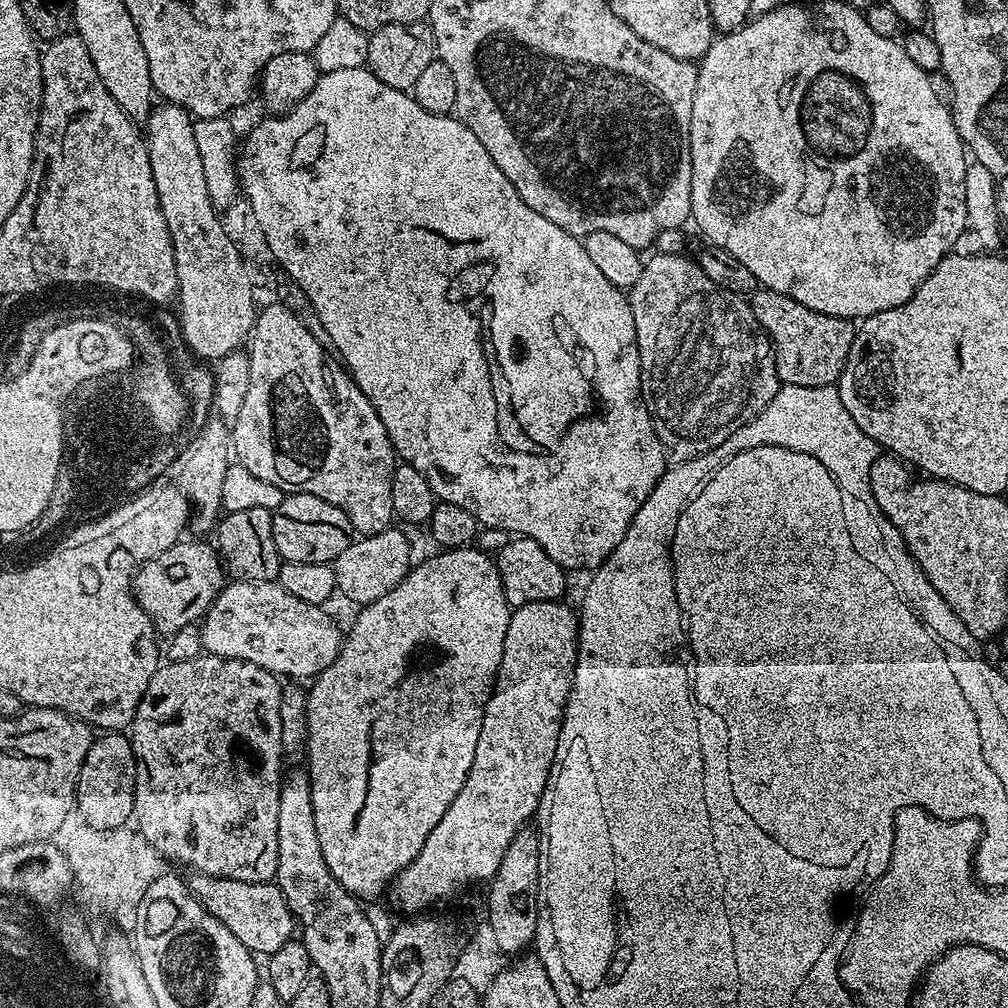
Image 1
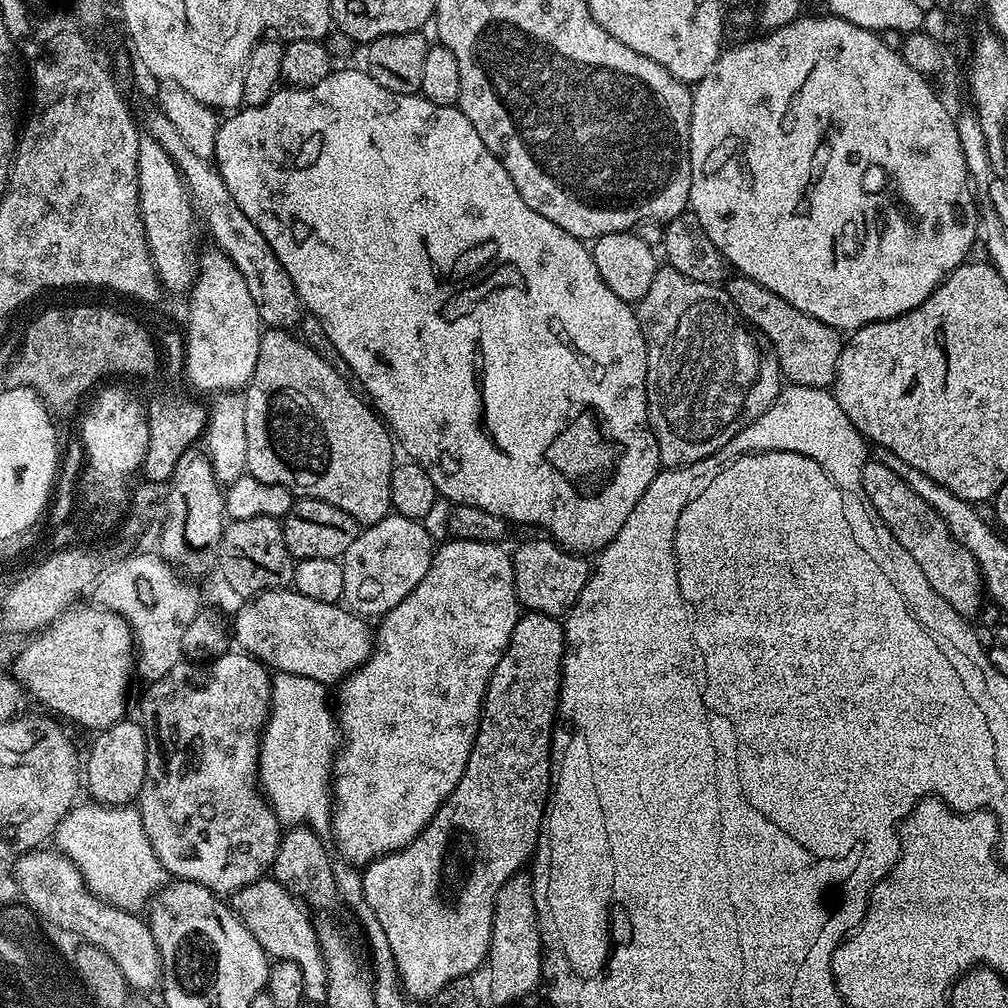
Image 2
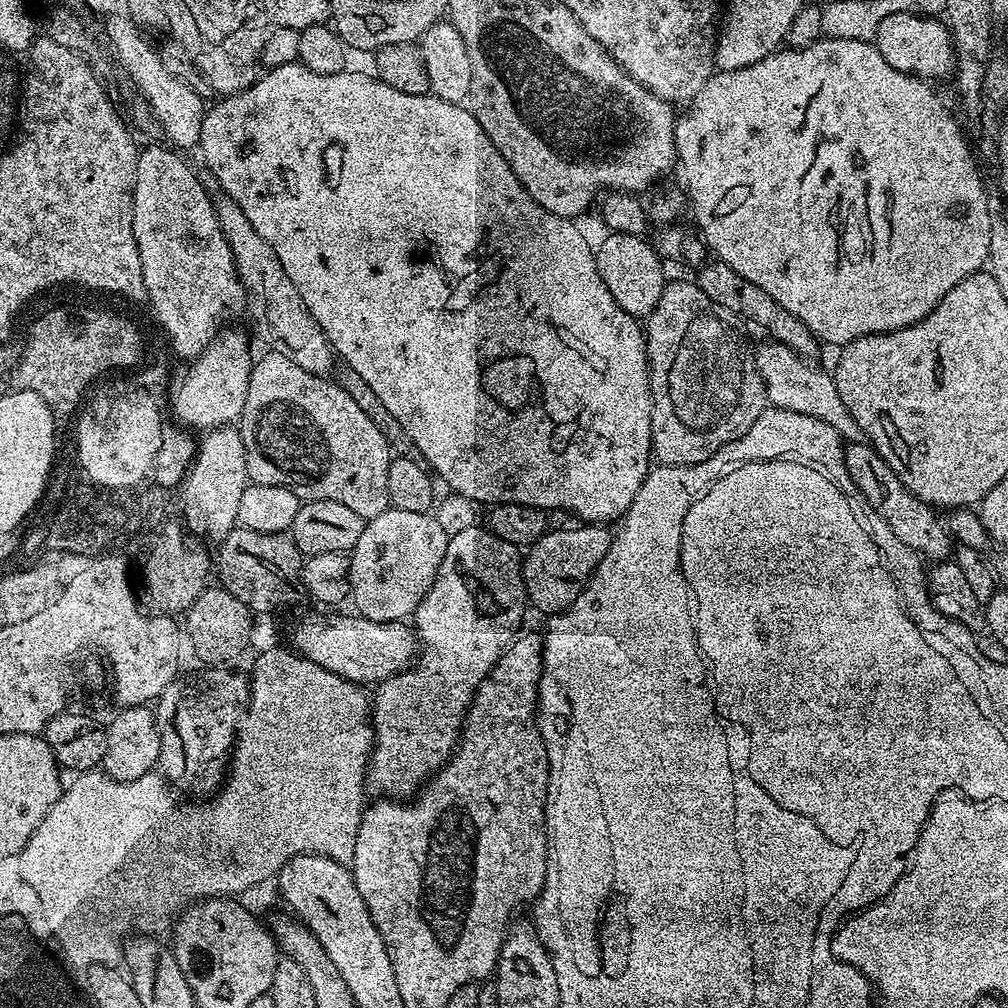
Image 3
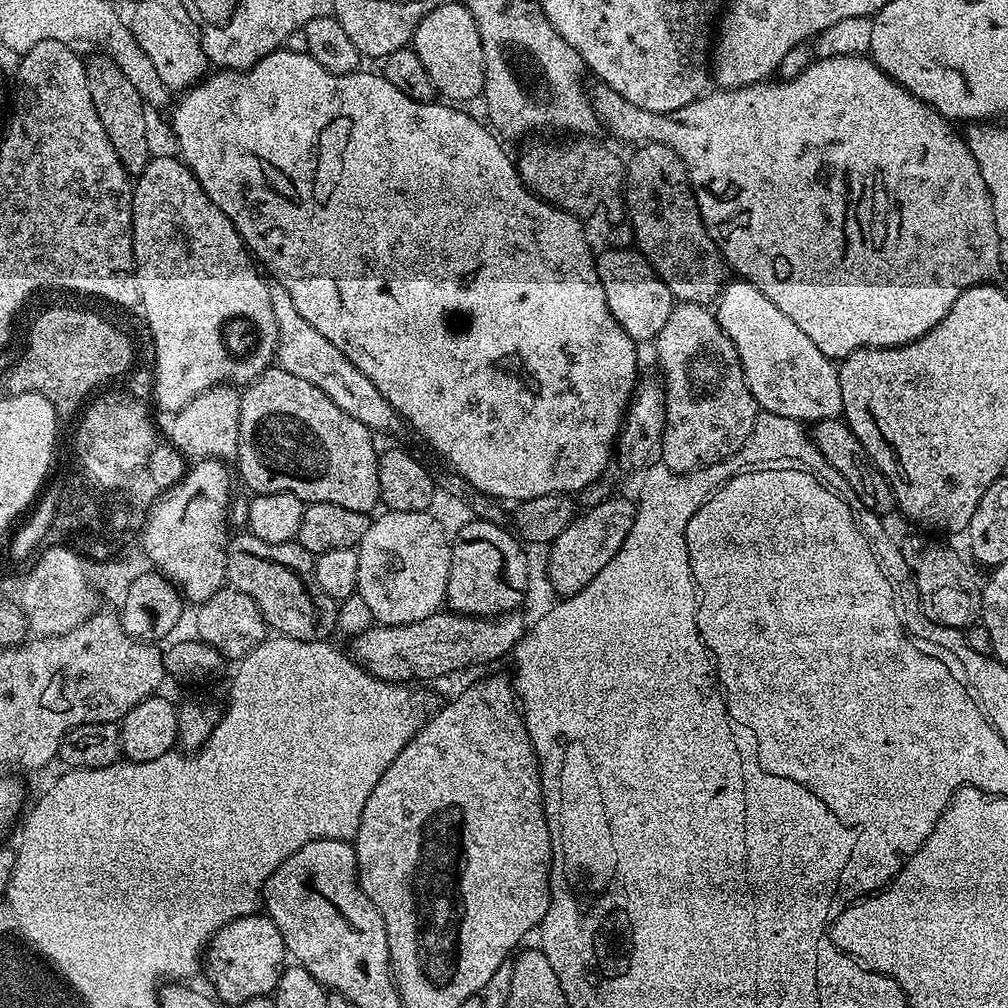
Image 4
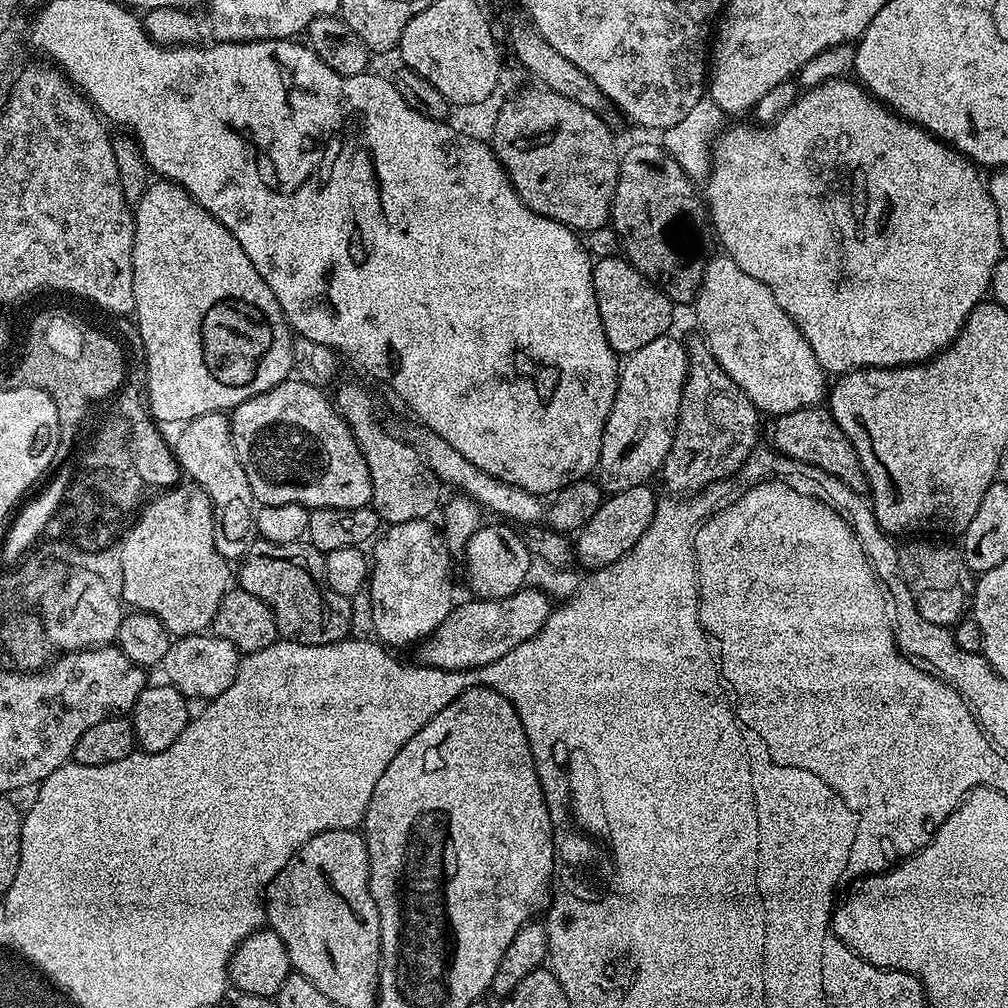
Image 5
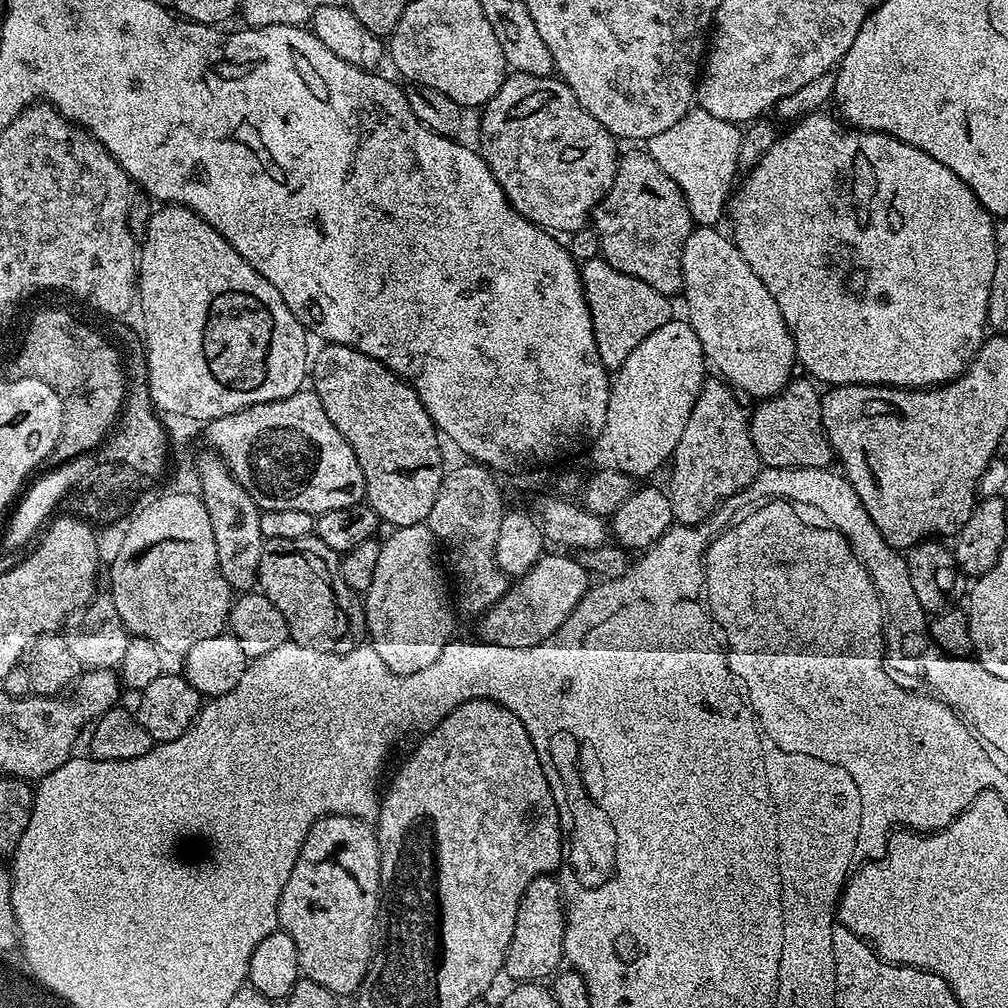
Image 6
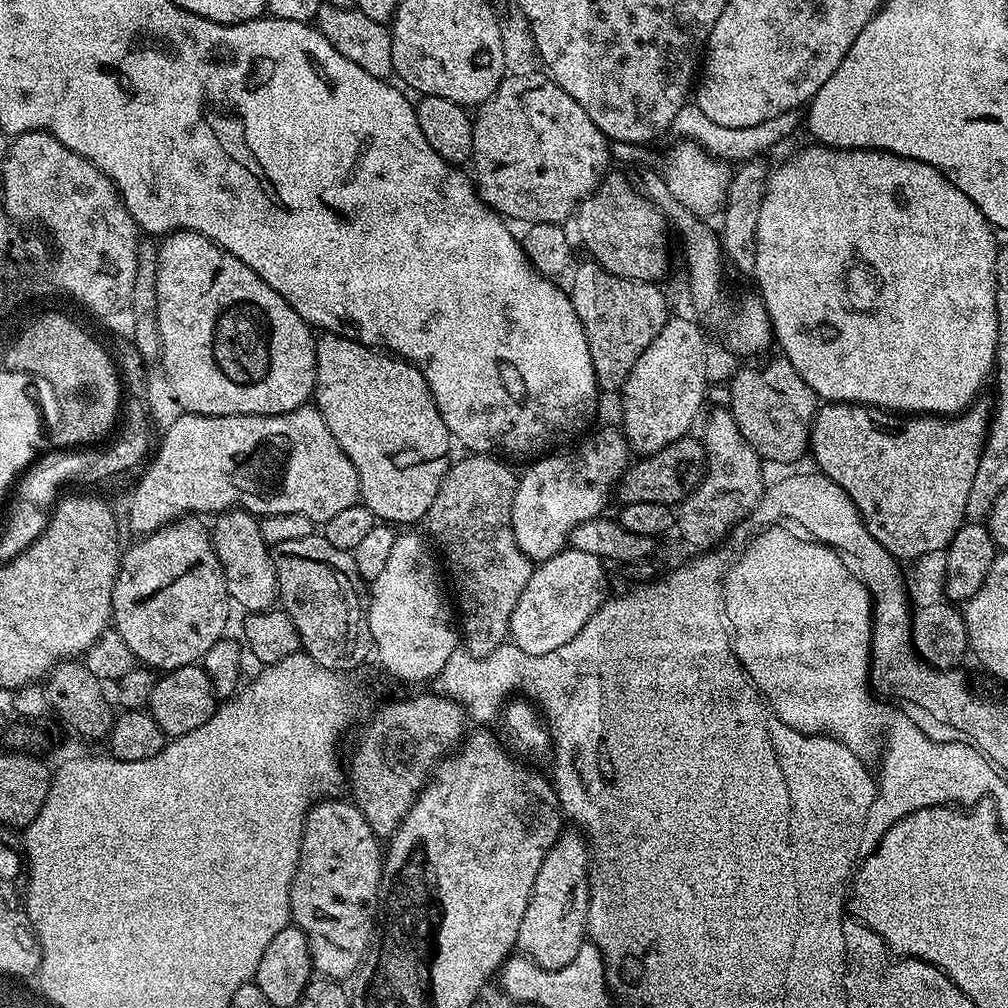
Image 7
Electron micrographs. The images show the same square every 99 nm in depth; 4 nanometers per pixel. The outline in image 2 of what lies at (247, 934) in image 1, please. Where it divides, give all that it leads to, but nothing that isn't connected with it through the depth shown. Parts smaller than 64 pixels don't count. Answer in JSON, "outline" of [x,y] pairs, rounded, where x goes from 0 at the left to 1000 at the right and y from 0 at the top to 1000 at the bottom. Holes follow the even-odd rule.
{"outline":[[[259,871],[251,877],[245,877],[243,881],[238,881],[229,890],[228,900],[242,916],[244,923],[252,927],[256,938],[260,938],[267,950],[296,954],[296,958],[300,958],[300,966],[304,970],[303,993],[307,997],[320,997],[325,991],[325,963],[307,902],[269,871]]]}

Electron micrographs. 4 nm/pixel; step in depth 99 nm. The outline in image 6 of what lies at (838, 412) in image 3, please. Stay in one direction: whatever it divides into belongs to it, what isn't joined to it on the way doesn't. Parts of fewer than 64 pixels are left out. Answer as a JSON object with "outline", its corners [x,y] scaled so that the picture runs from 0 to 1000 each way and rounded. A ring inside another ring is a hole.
{"outline":[[[689,225],[678,242],[681,316],[694,337],[699,356],[721,380],[750,397],[762,396],[785,380],[790,365],[787,333],[764,288],[748,272],[729,239],[713,228]]]}

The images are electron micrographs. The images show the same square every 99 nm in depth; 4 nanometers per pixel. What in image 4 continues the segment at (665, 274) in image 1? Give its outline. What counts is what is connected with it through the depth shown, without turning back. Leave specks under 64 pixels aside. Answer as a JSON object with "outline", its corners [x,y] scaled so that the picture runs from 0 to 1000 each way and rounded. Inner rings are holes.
{"outline":[[[672,301],[661,315],[661,323],[657,323],[651,332],[649,344],[651,357],[659,368],[660,419],[653,443],[654,455],[670,468],[688,468],[690,464],[699,464],[701,460],[711,460],[721,452],[727,452],[740,435],[744,435],[752,404],[741,385],[729,344],[709,313],[697,302]]]}

